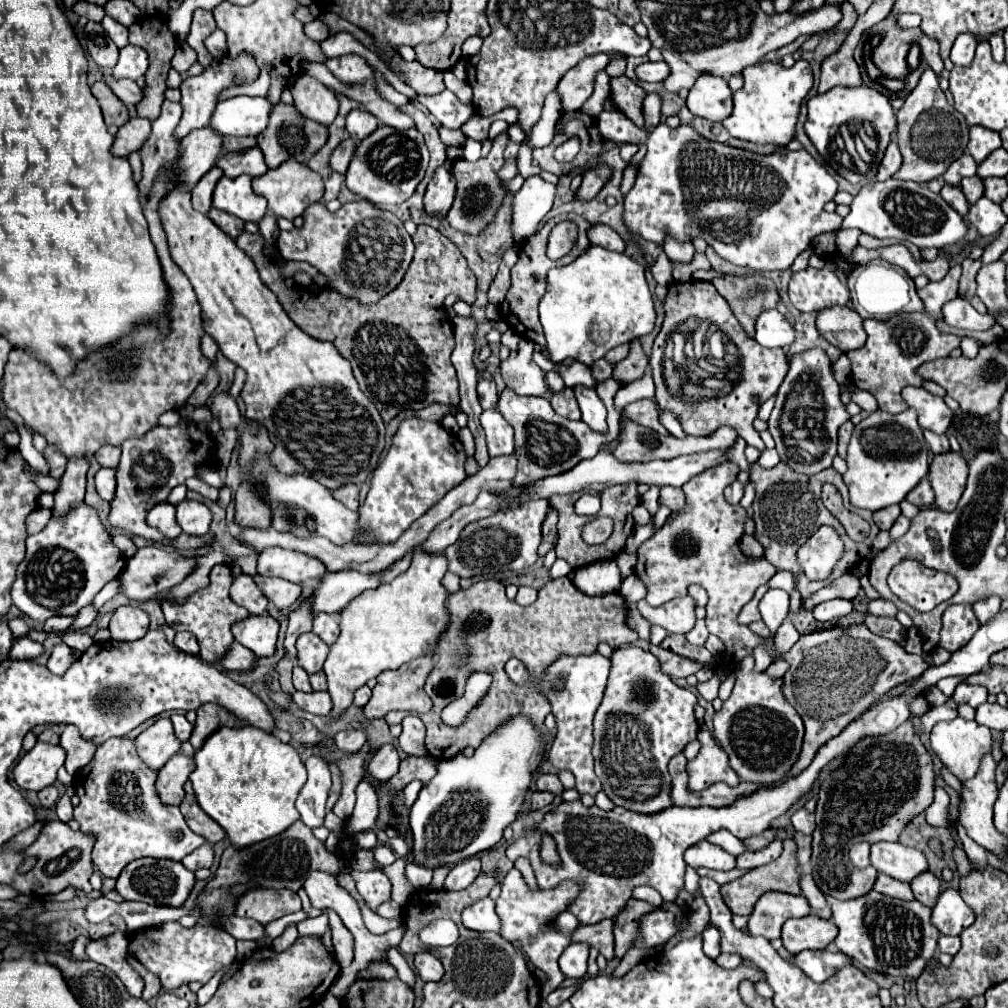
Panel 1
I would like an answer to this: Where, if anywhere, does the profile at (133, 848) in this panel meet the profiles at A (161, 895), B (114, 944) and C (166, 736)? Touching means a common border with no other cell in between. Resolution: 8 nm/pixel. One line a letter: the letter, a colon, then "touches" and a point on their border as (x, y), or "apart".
A: touches (147, 856)
B: apart
C: touches (142, 759)

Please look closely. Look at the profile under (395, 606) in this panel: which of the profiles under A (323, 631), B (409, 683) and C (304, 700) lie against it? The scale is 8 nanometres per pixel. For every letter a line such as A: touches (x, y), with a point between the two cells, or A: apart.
A: touches (339, 630)
B: touches (405, 662)
C: touches (331, 703)

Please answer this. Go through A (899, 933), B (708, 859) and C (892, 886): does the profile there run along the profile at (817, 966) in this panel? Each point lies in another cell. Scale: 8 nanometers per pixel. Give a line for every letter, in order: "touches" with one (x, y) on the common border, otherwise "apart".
A: touches (847, 955)
B: apart
C: apart

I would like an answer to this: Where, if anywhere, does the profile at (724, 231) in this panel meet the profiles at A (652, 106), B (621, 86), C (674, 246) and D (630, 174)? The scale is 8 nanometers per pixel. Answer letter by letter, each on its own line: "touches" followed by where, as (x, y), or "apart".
A: touches (652, 129)
B: touches (629, 119)
C: touches (676, 239)
D: touches (634, 181)

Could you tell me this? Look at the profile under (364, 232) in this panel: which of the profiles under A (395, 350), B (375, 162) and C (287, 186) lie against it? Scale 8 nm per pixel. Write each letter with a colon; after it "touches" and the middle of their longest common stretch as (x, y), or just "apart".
A: touches (385, 294)
B: touches (374, 203)
C: touches (309, 205)

